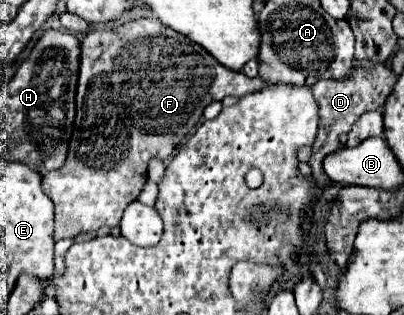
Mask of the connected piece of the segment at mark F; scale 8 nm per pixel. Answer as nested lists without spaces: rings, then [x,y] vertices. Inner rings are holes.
[[[141,18],[135,22],[125,22],[123,26],[115,28],[115,30],[93,30],[89,32],[83,42],[81,42],[81,54],[79,54],[79,82],[77,82],[77,130],[71,136],[69,142],[69,156],[63,168],[49,172],[47,176],[43,176],[43,192],[53,200],[55,204],[55,240],[61,238],[75,238],[81,232],[93,232],[99,230],[101,226],[119,226],[123,210],[127,208],[129,202],[137,200],[143,184],[145,184],[145,172],[147,172],[147,162],[153,156],[159,156],[161,160],[169,158],[171,152],[179,146],[179,142],[193,132],[193,128],[197,126],[197,122],[203,116],[203,110],[213,102],[213,100],[223,100],[225,96],[245,96],[251,92],[257,92],[261,88],[265,88],[267,84],[261,82],[261,78],[247,78],[243,72],[233,72],[225,66],[221,66],[213,56],[209,56],[209,52],[205,48],[201,48],[199,44],[191,42],[189,38],[185,38],[183,34],[177,34],[175,30],[167,28],[165,24],[161,24],[157,18]]]

